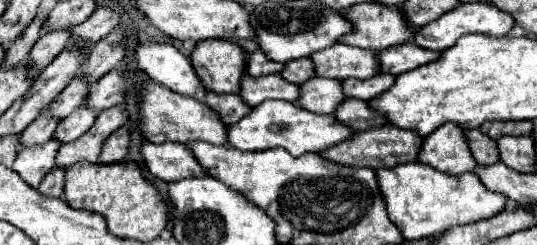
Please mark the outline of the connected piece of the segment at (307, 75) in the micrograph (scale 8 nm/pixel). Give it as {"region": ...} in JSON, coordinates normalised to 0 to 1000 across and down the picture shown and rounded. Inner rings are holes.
{"region":[[[579,237],[542,245],[538,261],[531,261],[531,286],[523,294],[523,310],[546,343],[564,343],[587,310],[587,269],[579,261]]]}

